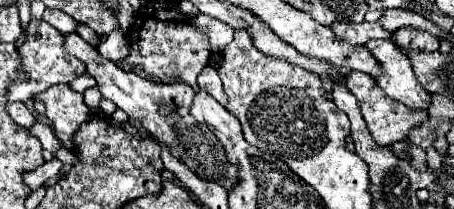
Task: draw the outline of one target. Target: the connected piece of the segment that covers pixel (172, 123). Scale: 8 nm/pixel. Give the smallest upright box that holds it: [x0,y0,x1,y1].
[64,34,236,190]

